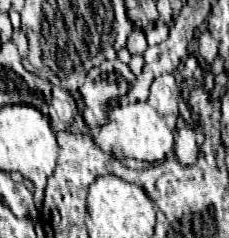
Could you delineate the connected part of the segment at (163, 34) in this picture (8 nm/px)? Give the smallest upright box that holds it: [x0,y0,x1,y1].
[145,24,170,46]

